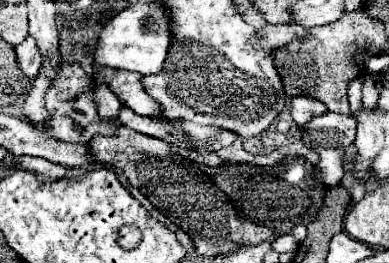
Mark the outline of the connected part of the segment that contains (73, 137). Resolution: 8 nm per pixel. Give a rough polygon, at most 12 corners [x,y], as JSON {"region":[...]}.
{"region":[[76,60],[62,62],[44,96],[40,130],[86,144],[116,134],[98,116],[94,80]]}

